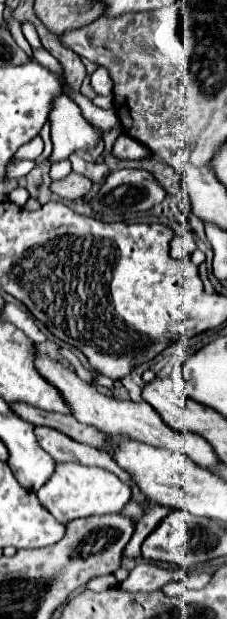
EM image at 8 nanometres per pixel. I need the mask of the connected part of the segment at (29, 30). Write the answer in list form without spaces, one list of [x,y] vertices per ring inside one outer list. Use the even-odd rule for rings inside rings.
[[[23,22],[23,24],[21,24],[21,28],[23,28],[23,34],[25,34],[27,42],[29,42],[33,48],[39,48],[39,46],[41,46],[41,42],[39,42],[39,36],[37,36],[35,26],[33,26],[31,22]]]

